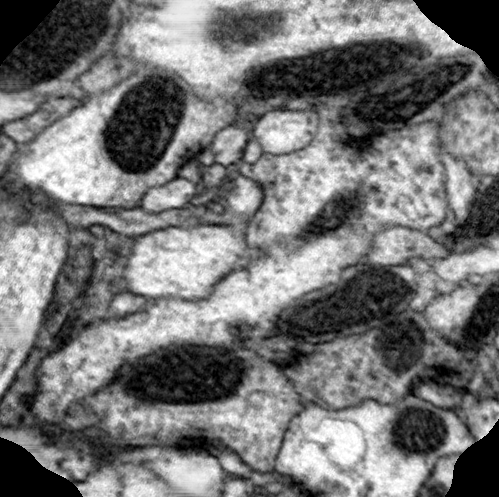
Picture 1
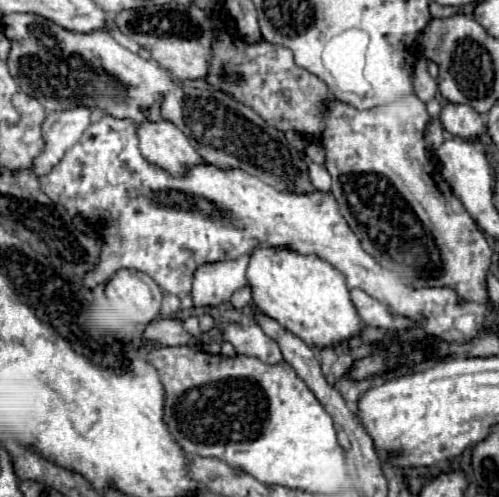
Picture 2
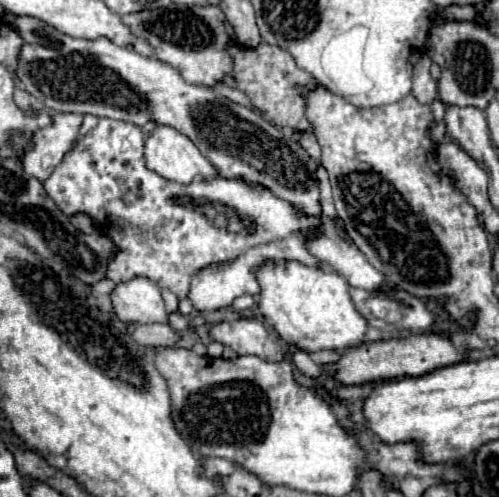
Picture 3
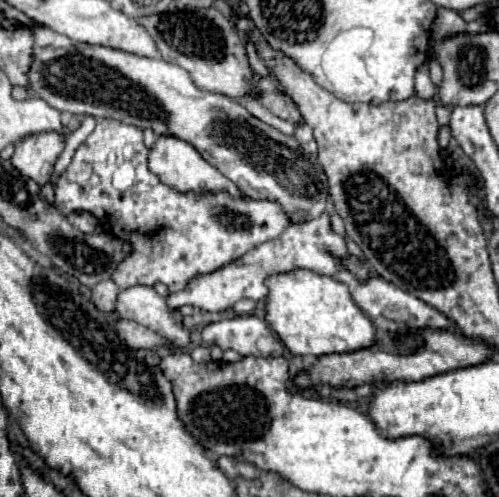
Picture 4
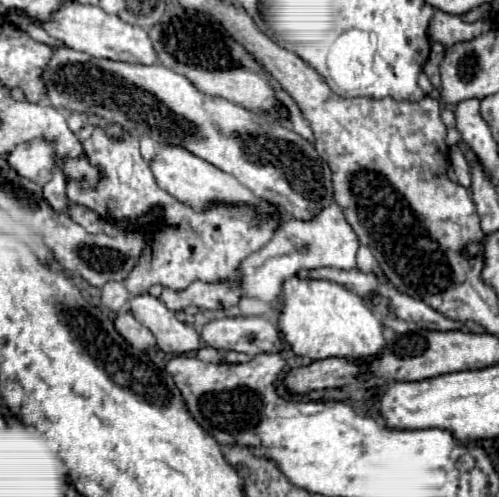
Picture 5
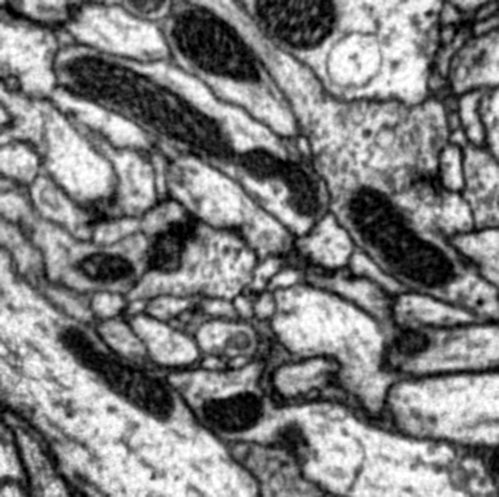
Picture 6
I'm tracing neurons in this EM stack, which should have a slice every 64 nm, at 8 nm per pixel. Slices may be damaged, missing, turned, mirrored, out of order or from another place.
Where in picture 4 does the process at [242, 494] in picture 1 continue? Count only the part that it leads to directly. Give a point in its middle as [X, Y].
[468, 125]

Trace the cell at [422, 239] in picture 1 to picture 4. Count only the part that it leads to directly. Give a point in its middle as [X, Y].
[178, 164]

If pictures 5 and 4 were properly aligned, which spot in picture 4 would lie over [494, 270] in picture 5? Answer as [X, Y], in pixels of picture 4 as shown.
[494, 266]

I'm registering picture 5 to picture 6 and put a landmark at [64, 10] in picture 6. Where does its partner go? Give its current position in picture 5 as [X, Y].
[65, 21]

